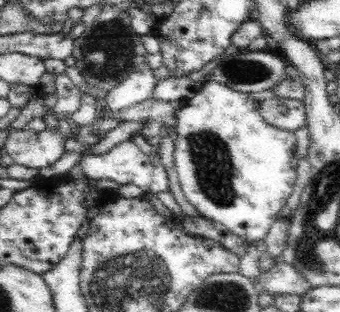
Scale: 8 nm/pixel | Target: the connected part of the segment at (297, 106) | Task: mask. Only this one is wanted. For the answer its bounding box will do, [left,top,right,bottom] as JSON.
[258,97,308,132]

